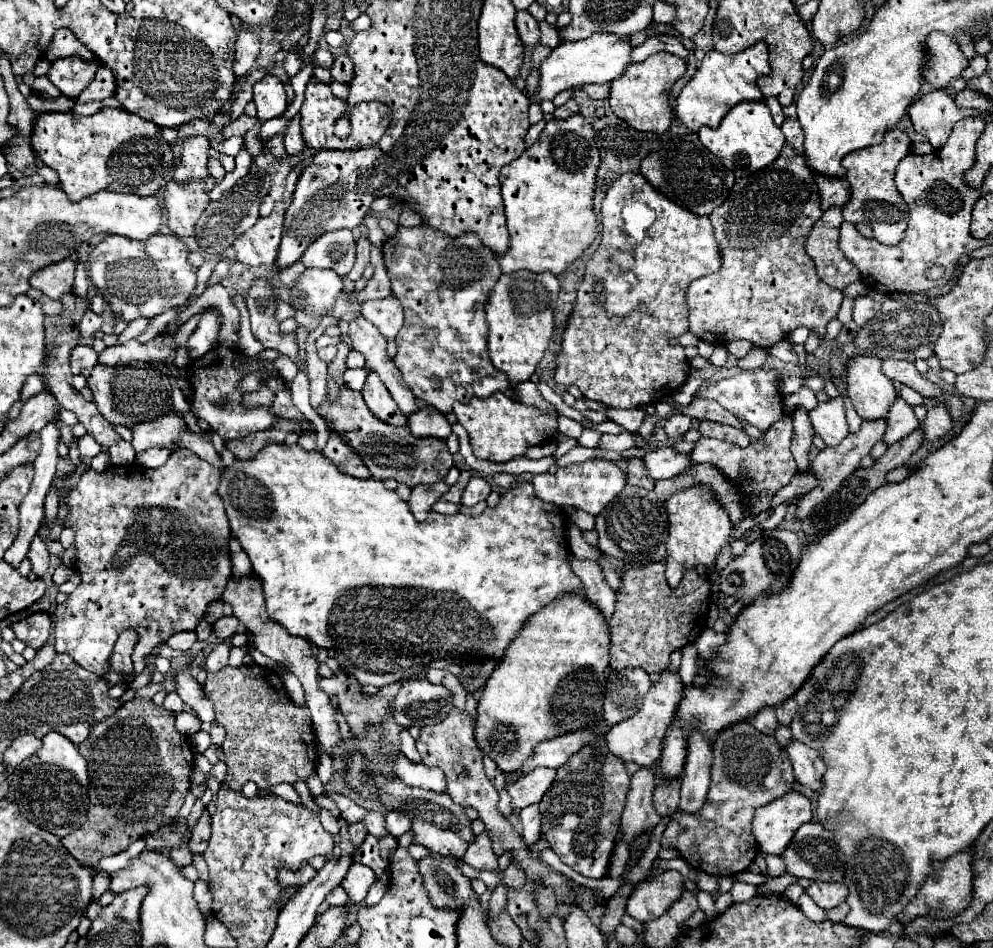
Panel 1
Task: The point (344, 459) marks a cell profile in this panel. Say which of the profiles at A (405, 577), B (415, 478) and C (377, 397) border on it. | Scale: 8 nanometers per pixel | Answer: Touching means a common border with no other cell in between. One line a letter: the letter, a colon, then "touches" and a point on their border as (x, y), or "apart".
A: touches (342, 471)
B: touches (353, 453)
C: apart

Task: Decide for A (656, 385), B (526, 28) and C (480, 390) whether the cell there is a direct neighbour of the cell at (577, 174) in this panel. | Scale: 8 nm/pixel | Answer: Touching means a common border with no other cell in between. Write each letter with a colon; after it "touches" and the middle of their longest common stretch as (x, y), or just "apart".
A: touches (599, 227)
B: apart
C: touches (499, 263)

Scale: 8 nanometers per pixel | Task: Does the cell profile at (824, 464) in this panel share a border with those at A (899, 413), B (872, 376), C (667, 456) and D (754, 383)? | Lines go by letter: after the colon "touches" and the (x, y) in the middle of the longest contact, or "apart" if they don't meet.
A: touches (885, 428)
B: touches (875, 419)
C: apart
D: apart

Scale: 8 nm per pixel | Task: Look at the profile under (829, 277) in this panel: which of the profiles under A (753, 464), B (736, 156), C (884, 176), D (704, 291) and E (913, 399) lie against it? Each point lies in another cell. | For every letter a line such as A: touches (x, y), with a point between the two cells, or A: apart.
A: apart
B: apart
C: touches (842, 214)
D: touches (813, 260)
E: apart

